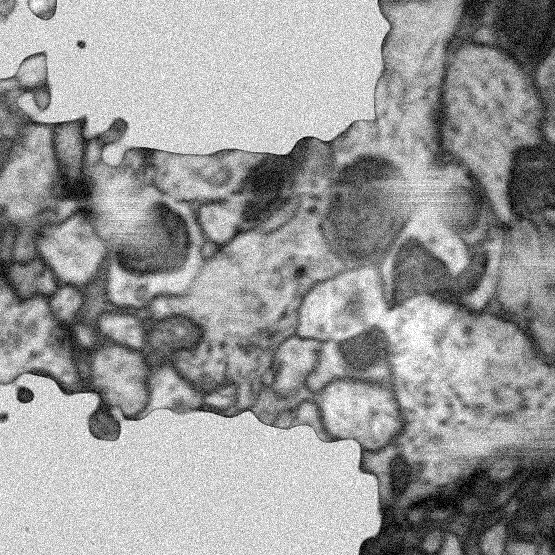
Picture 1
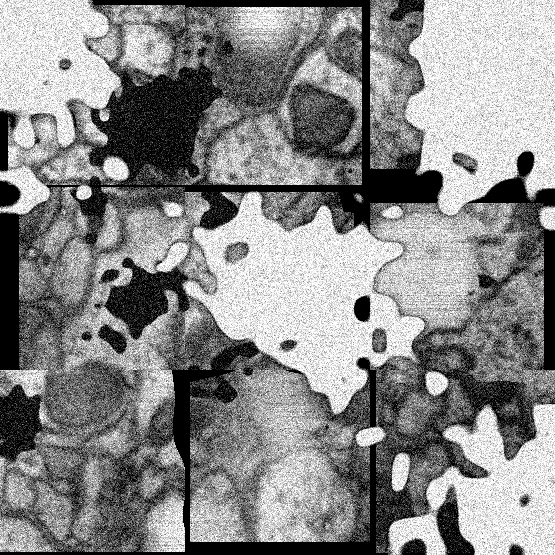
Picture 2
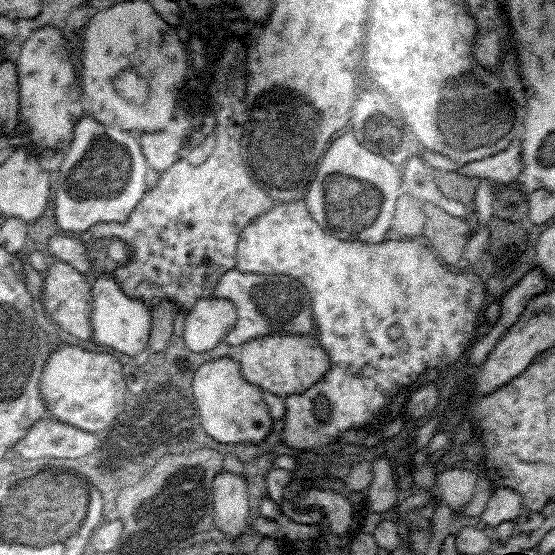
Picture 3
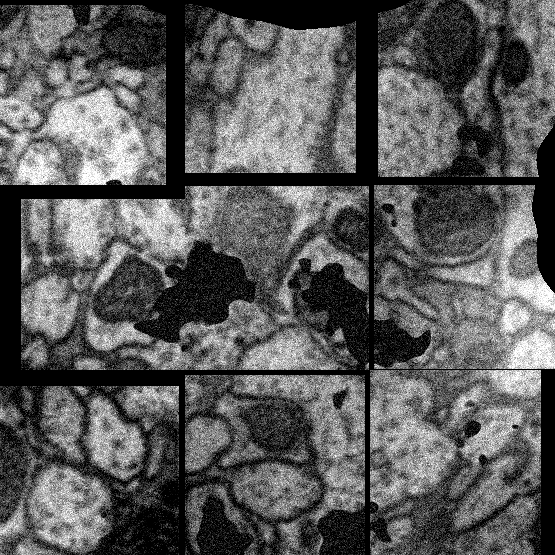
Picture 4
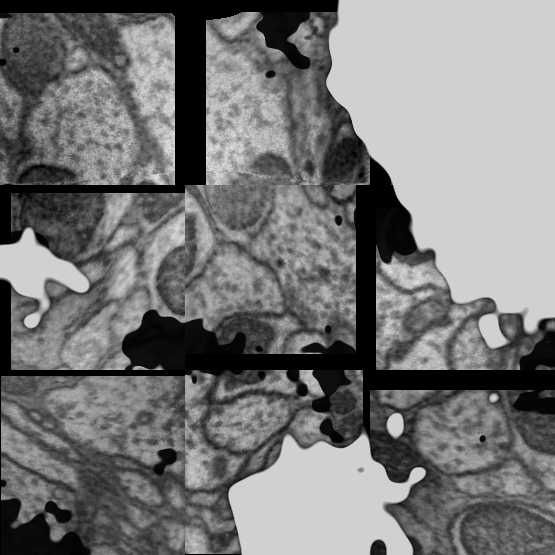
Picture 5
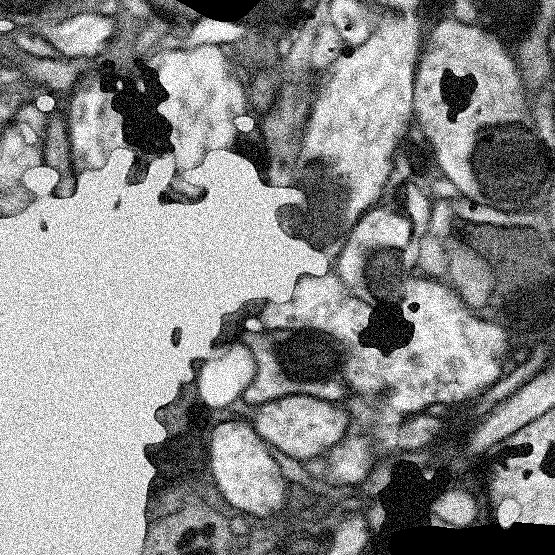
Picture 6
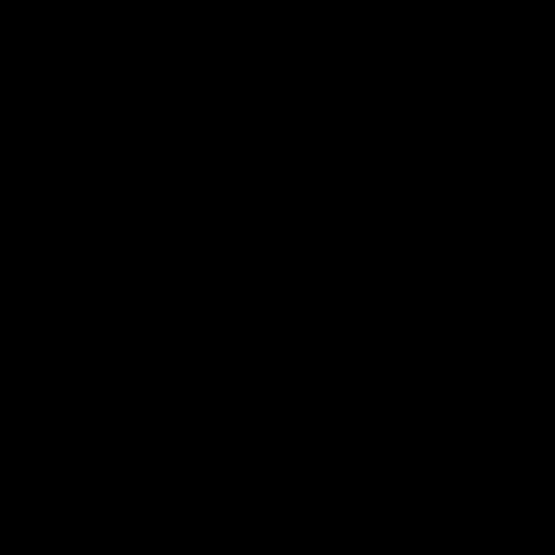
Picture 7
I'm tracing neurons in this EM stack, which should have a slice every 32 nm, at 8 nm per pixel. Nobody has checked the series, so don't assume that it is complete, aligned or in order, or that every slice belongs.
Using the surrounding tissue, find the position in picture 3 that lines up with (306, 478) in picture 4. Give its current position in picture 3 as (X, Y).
(315, 352)

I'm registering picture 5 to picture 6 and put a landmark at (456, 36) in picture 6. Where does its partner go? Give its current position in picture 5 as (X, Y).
(86, 85)

